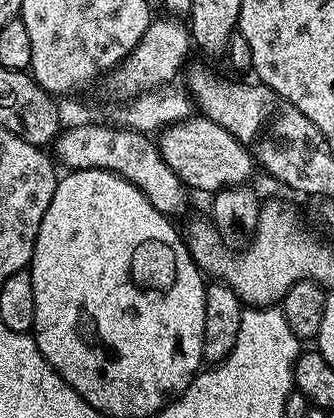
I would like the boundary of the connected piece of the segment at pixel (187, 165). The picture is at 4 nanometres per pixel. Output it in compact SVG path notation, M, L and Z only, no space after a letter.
M192 114L175 124L168 124L158 133L157 145L161 158L173 169L184 186L188 189L200 188L208 194L214 194L221 188L230 187L247 178L251 164L253 168L250 151L237 138L233 138L229 130L221 130L217 122L201 114Z

